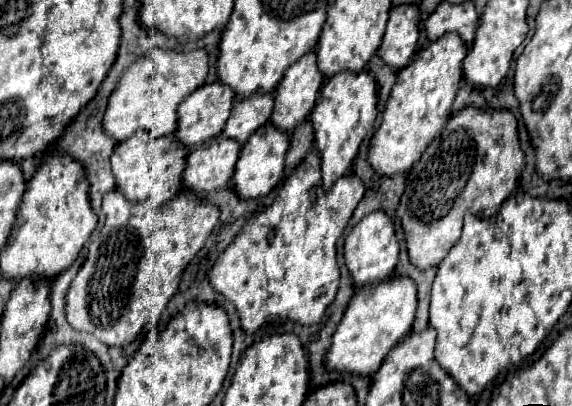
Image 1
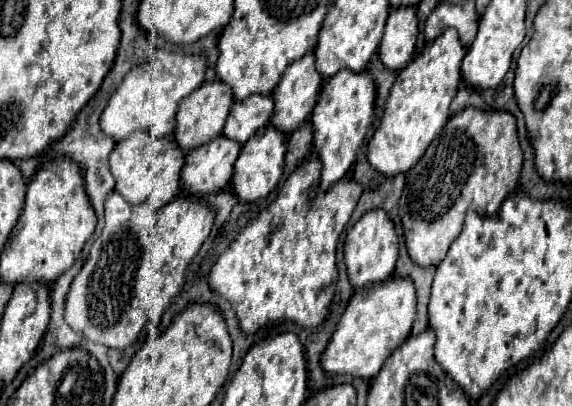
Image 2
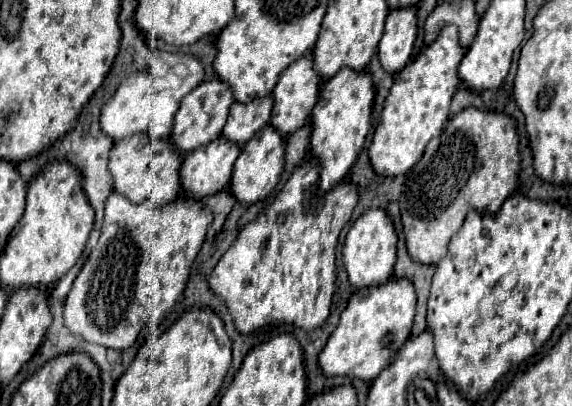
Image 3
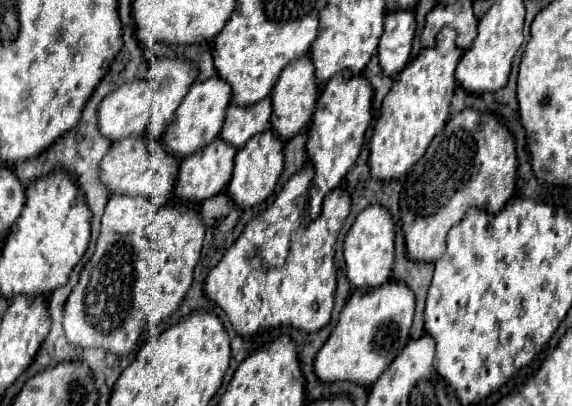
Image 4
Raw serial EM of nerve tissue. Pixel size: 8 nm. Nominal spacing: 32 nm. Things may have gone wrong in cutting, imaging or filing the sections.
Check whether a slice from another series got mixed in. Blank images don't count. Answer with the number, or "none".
none

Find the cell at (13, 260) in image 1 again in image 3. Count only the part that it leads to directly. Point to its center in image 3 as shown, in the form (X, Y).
(50, 238)

